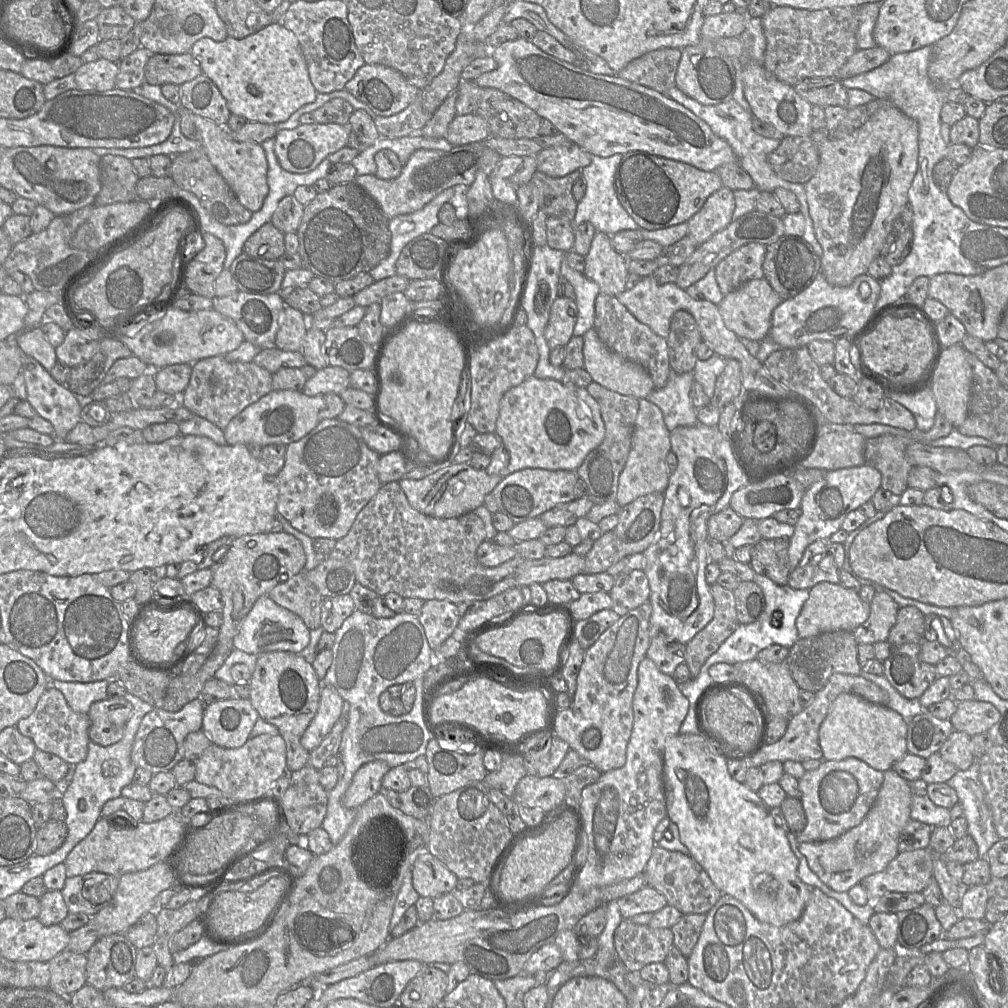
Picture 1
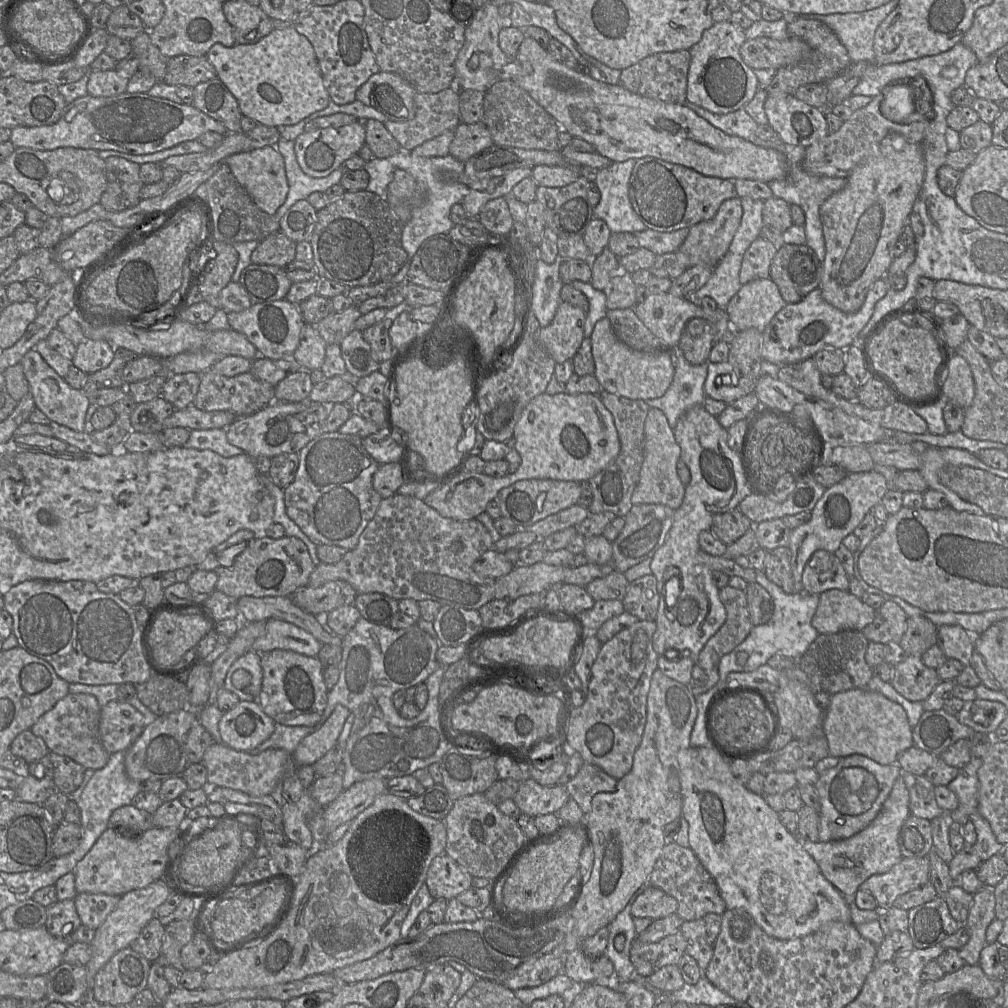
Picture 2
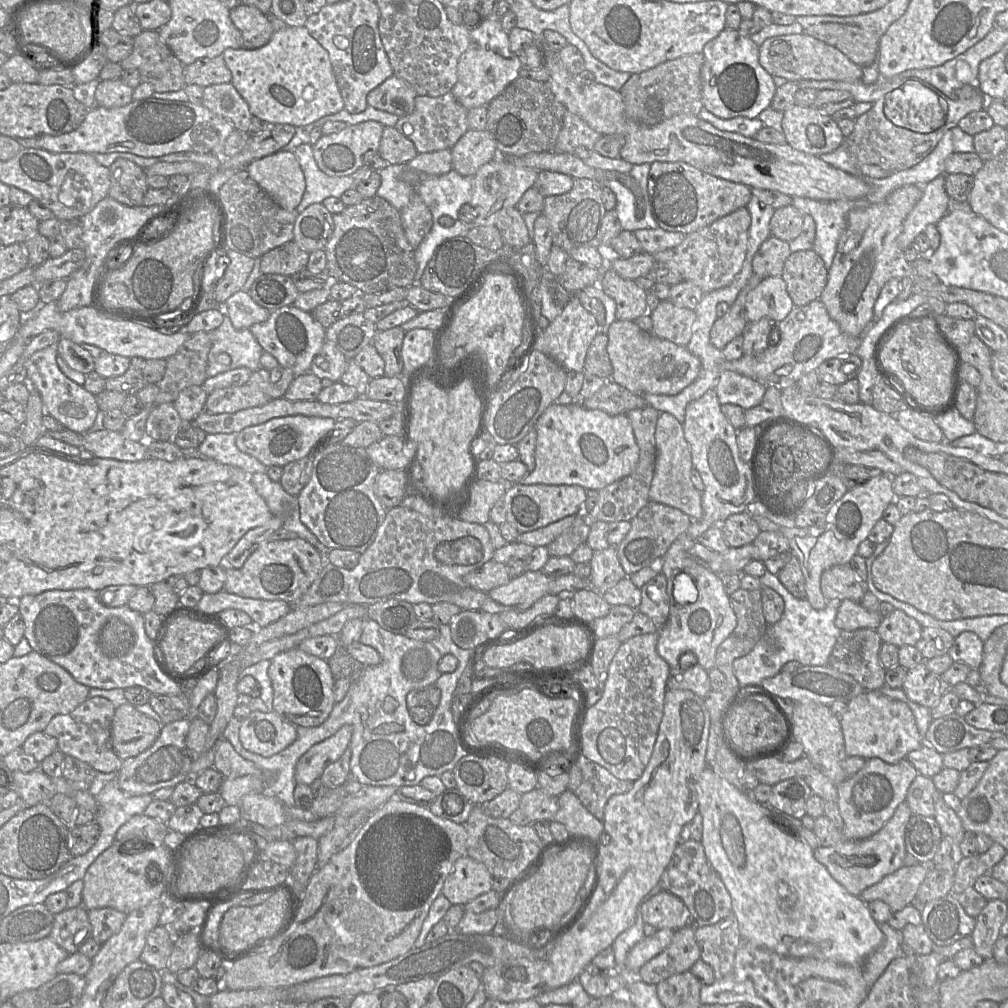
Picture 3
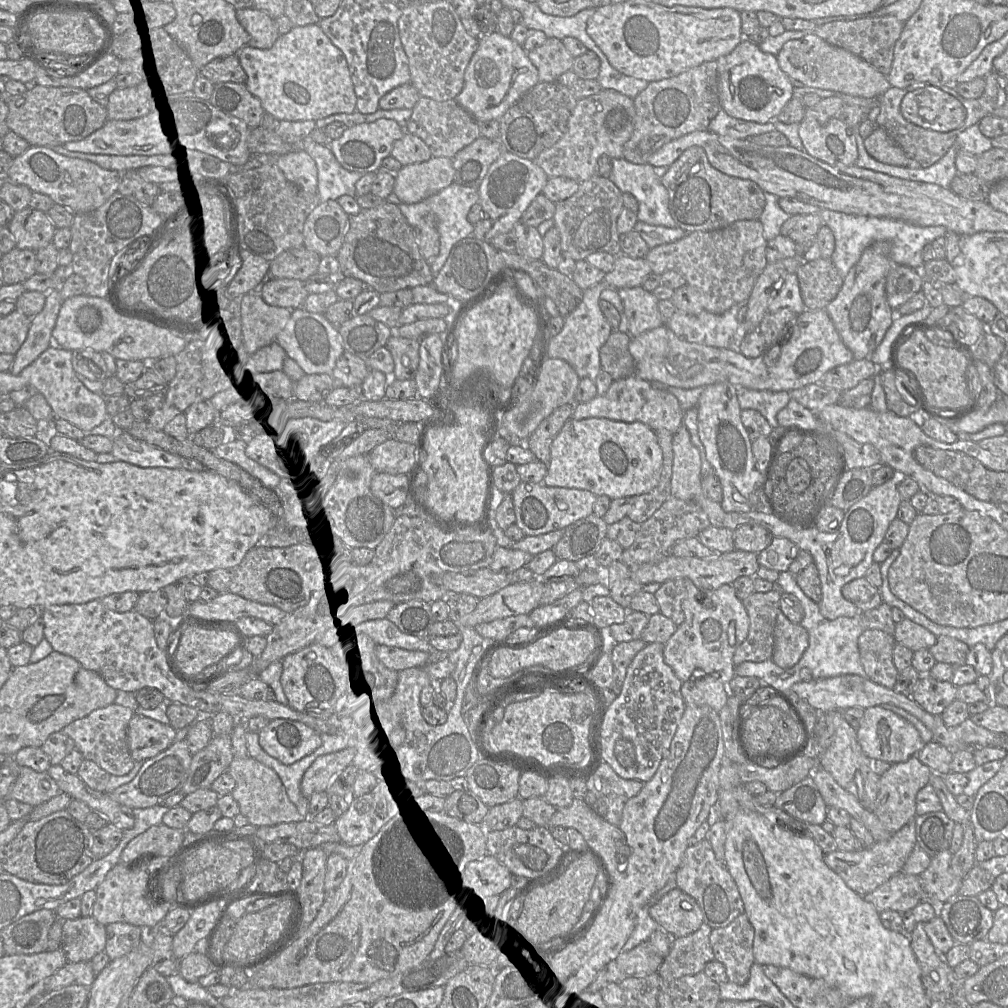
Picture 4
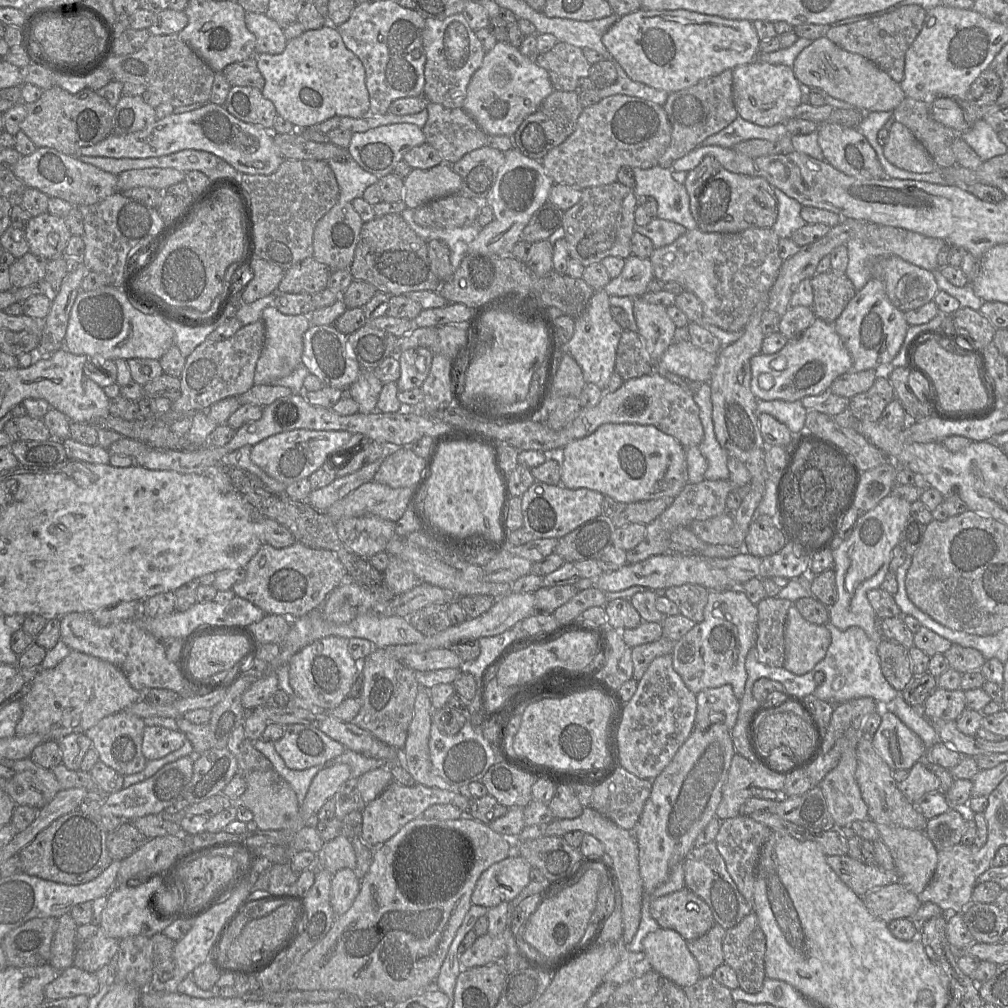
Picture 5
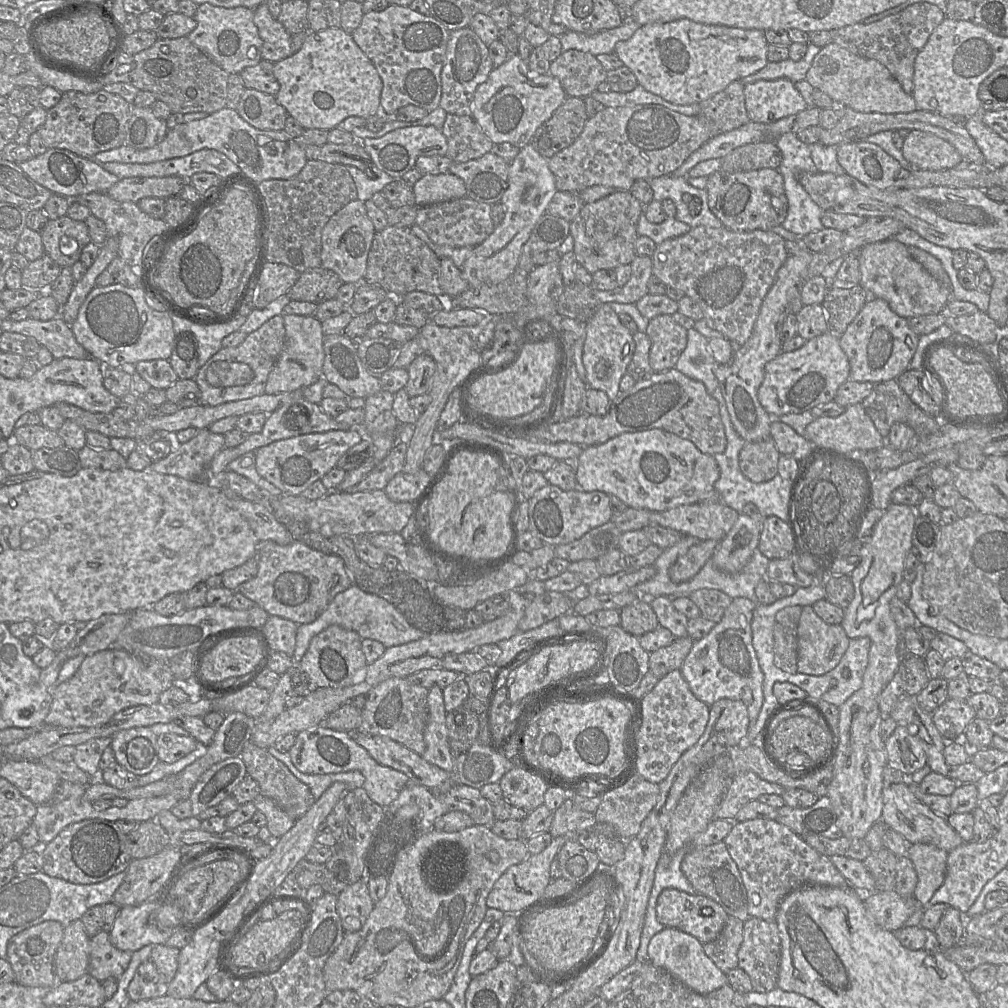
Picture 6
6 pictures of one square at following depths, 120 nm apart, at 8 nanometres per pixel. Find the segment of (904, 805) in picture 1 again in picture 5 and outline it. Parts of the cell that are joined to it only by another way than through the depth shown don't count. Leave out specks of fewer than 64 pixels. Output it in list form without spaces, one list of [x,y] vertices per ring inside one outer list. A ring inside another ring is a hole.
[[[848,855],[827,856],[826,863],[860,897],[897,881],[896,870],[865,864]]]

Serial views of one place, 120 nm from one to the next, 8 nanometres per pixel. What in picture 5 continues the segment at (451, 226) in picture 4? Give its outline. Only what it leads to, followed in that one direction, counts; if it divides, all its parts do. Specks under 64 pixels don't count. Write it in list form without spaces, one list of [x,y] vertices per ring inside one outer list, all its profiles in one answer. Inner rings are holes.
[[[407,207],[401,212],[401,216],[410,228],[425,242],[433,239],[444,241],[449,248],[450,263],[456,269],[467,254],[469,244],[475,240],[482,227],[476,224],[451,229],[423,227],[415,222],[413,212],[413,209]]]

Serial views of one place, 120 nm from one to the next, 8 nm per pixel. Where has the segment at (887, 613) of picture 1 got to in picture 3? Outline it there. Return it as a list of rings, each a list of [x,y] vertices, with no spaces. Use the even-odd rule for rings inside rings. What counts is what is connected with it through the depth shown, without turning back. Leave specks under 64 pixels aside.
[[[895,609],[888,616],[883,617],[876,632],[883,643],[897,647],[915,646],[922,633],[922,626],[905,612]]]

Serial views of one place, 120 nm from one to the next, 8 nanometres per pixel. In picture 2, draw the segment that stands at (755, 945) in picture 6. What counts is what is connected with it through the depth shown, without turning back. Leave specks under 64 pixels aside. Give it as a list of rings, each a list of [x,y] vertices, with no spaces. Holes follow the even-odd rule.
[[[709,913],[694,921],[684,921],[680,932],[687,942],[686,954],[693,957],[704,971],[714,952],[716,939],[721,929],[720,914]]]

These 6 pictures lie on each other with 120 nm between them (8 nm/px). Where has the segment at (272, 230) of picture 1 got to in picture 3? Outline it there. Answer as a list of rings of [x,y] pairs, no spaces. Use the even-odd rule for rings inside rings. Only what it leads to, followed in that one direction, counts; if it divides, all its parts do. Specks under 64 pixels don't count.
[[[287,242],[260,257],[260,270],[264,274],[292,276],[307,268],[309,252],[295,242]]]

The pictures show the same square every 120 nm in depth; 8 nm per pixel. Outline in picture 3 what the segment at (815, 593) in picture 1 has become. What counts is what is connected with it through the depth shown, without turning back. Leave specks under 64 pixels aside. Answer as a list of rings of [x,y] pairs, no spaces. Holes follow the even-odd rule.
[[[845,599],[838,606],[835,625],[845,632],[864,628],[876,630],[882,618],[880,613],[867,610],[861,603]]]

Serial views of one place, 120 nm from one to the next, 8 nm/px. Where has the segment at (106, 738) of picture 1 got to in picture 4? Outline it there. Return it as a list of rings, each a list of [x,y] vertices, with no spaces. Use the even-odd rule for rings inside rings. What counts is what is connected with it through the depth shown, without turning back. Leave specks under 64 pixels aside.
[[[134,713],[128,724],[127,740],[131,757],[135,762],[143,762],[168,748],[176,738],[176,729],[170,725]]]

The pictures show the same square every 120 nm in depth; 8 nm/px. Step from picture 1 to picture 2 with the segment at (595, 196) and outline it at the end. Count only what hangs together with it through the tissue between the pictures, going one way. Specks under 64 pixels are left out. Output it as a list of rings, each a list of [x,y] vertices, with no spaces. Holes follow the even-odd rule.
[[[568,147],[562,148],[561,154],[572,166],[581,166],[583,169],[595,171],[591,179],[587,177],[588,180],[592,180],[595,183],[601,195],[599,203],[593,209],[593,215],[595,218],[605,221],[612,233],[627,232],[634,234],[647,229],[634,212],[629,198],[629,180],[636,159],[629,159],[624,162],[611,162],[597,152],[578,152]]]

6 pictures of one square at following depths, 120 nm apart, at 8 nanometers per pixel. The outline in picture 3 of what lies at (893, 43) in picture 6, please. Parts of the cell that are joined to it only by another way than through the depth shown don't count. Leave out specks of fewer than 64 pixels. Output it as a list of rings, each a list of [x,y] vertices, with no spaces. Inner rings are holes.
[[[831,22],[810,25],[803,33],[834,46],[861,67],[875,63],[882,36],[874,28]]]

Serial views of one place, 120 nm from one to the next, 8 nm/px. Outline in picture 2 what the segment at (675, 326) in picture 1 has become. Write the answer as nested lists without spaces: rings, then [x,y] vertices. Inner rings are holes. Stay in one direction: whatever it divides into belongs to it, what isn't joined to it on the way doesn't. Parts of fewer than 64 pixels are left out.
[[[692,318],[686,323],[677,347],[690,364],[698,365],[707,361],[712,347],[717,342],[718,332],[712,322]]]

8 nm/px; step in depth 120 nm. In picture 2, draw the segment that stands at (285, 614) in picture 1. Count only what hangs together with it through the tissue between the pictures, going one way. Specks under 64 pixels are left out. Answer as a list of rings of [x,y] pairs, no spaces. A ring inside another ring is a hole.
[[[270,619],[266,621],[265,633],[255,640],[251,651],[262,654],[273,650],[288,650],[317,657],[322,645],[305,630],[283,620]]]

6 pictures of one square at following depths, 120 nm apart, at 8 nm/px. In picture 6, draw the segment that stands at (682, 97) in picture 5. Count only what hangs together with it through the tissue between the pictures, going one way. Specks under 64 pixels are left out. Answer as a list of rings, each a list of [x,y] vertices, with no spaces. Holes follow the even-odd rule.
[[[740,80],[733,81],[724,90],[698,103],[699,116],[713,121],[719,134],[739,128],[750,121],[743,87]]]

